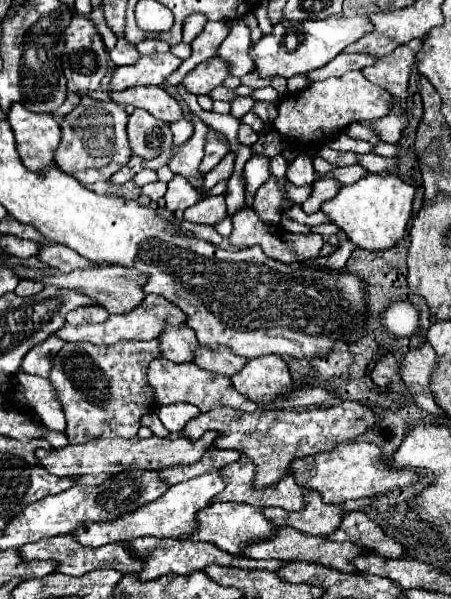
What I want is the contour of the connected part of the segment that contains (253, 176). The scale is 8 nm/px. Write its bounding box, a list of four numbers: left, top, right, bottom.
[244,155,271,209]

